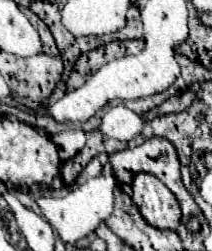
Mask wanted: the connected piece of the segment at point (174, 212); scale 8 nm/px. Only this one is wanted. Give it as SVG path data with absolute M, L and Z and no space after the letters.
M139 173L131 183L133 201L145 221L157 229L177 229L181 209L175 195L151 173Z

